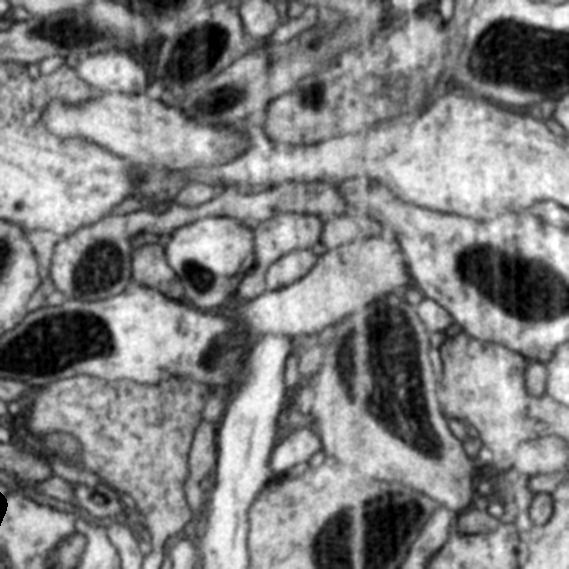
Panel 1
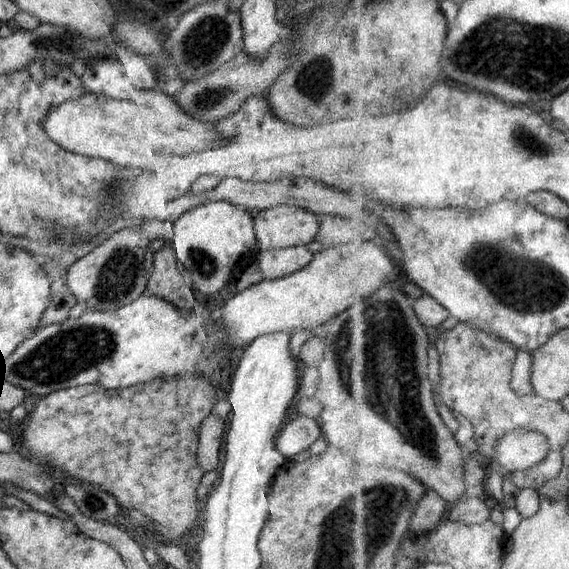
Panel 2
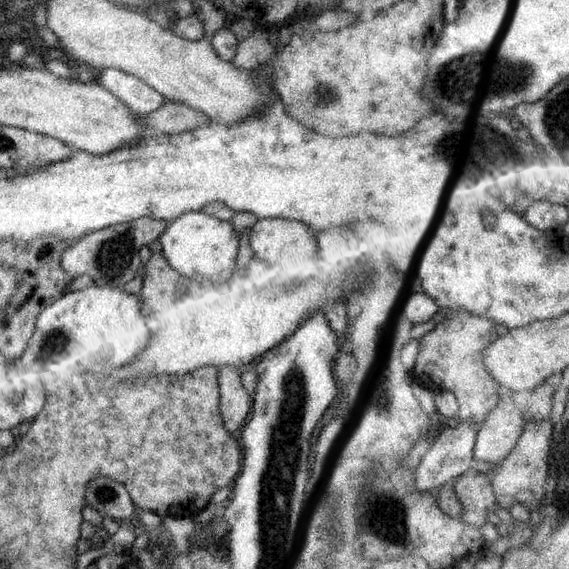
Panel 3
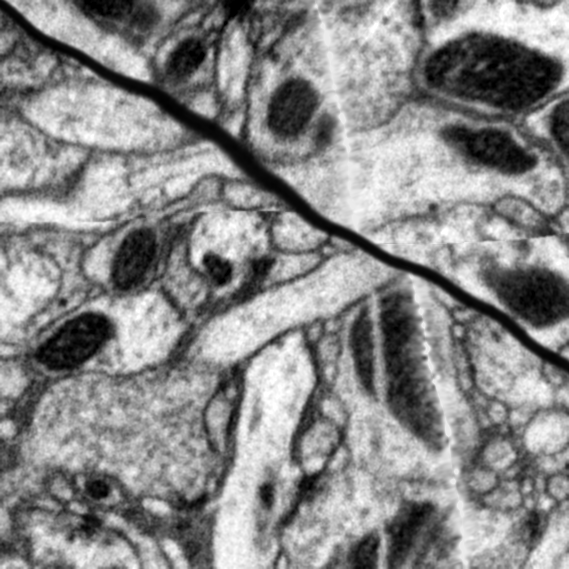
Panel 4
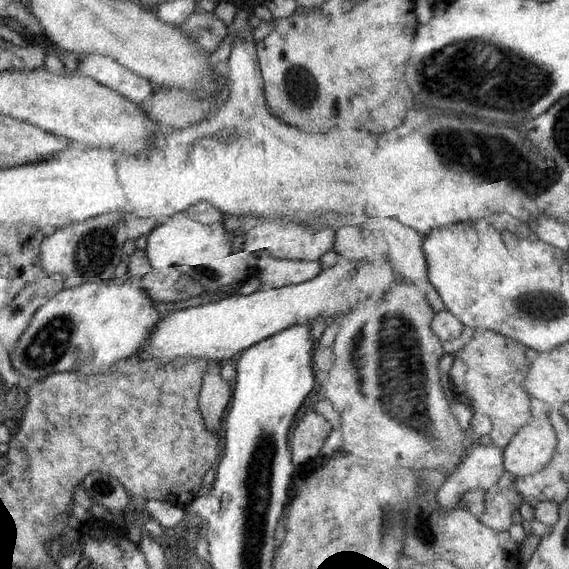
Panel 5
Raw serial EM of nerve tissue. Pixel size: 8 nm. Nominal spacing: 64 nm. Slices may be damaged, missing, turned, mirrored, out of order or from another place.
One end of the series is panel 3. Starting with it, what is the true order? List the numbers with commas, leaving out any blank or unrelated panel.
3, 5, 4, 2, 1

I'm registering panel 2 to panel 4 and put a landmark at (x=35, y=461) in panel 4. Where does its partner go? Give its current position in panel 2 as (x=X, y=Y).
(x=28, y=471)

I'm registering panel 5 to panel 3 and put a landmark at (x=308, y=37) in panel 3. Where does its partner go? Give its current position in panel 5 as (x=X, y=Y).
(x=284, y=24)

